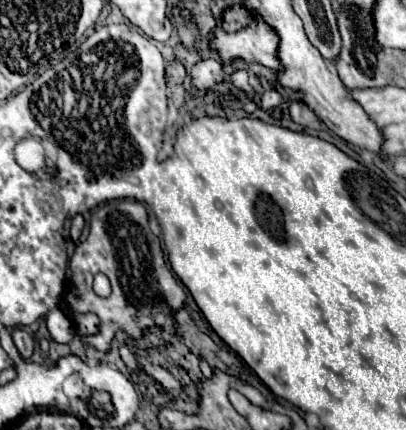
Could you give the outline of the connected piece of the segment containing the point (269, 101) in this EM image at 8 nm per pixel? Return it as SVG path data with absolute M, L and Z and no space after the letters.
M270 88L270 90L262 96L262 108L264 108L264 110L272 110L272 108L276 108L278 100L282 100L282 94L280 94L276 88Z

